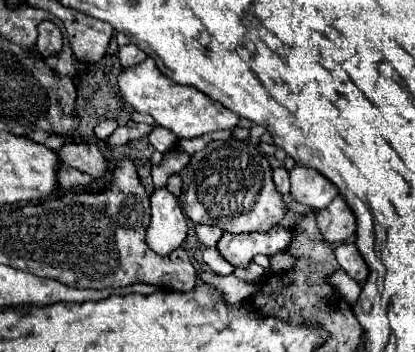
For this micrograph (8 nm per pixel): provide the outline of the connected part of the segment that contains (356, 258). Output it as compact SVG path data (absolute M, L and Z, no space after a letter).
M340 244L340 246L336 248L336 260L338 260L340 268L342 268L348 276L352 276L356 282L360 282L360 284L366 282L370 268L366 266L366 262L364 262L362 254L358 252L356 244Z

